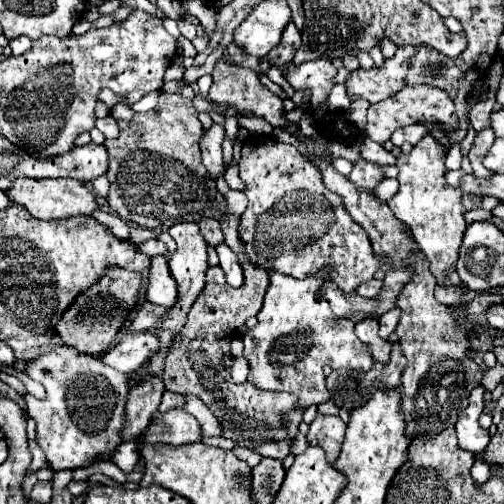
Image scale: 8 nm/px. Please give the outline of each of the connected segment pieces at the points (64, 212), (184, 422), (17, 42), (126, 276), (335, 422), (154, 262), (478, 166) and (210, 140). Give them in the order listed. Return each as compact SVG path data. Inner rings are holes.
M16 178L10 188L4 190L8 198L26 208L34 218L40 220L60 220L60 218L70 218L70 216L90 216L98 204L96 204L96 194L84 186L82 182L74 182L70 178Z
M182 408L168 410L166 414L154 414L148 430L138 440L138 448L142 444L168 444L182 446L192 444L202 438L202 430L198 420Z
M26 36L10 40L10 48L12 48L12 54L14 54L14 56L24 54L26 50L30 50L30 46L32 46L32 40L30 40L30 38L26 38Z
M110 268L110 272L98 284L84 290L62 316L62 320L56 326L60 340L82 354L102 354L104 350L108 350L124 320L134 312L140 282L142 276L138 272Z
M316 414L314 422L310 424L310 432L306 434L306 440L310 446L320 446L326 452L326 460L332 464L340 454L344 432L346 424L338 416Z
M154 256L150 258L150 274L146 286L146 298L158 306L174 306L176 304L176 282L166 266L166 258Z
M484 128L478 134L478 138L474 140L474 146L472 146L470 154L468 154L468 158L472 162L472 168L474 168L474 176L478 176L478 178L490 178L494 174L494 172L490 172L490 170L486 170L482 166L482 158L488 154L492 142L494 142L494 132L490 128Z
M212 124L208 132L204 132L200 148L202 148L202 162L210 174L210 178L218 180L224 174L224 160L222 160L222 136L224 128Z

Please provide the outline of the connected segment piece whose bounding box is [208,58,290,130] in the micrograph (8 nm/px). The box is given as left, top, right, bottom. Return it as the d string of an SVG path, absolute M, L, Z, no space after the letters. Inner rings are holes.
M224 58L216 64L214 72L212 72L214 84L208 92L208 100L210 102L224 102L230 104L238 116L248 116L252 114L254 118L264 118L274 130L286 130L286 126L290 124L284 118L284 108L282 108L282 100L272 94L258 78L258 74L254 70L246 70L246 68L238 68L238 66L230 66L224 62Z

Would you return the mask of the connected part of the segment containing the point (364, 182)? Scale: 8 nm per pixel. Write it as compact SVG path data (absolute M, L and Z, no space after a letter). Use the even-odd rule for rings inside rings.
M358 160L358 162L354 162L354 170L350 172L348 178L350 178L358 188L368 188L368 190L372 190L372 188L378 186L378 182L384 178L384 174L382 174L382 170L380 170L378 164L368 162L368 160Z

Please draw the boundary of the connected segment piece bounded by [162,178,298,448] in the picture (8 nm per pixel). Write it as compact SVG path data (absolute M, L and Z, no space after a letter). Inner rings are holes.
M224 178L218 180L216 186L222 194L226 194L226 200L228 200L226 214L224 214L226 218L224 222L220 222L220 228L224 232L224 242L238 254L242 268L244 268L246 286L232 288L228 284L214 283L204 286L204 290L200 292L200 296L196 298L196 302L192 304L188 312L188 322L184 324L182 334L176 338L174 350L170 350L166 356L166 370L164 370L162 382L166 390L170 392L178 392L178 394L188 392L188 394L202 398L206 406L210 406L210 410L222 422L226 438L234 440L238 446L254 448L268 440L284 440L286 428L282 424L282 412L290 410L298 402L298 398L288 392L266 392L266 390L258 390L250 382L234 384L230 380L232 356L228 352L230 350L228 342L236 334L236 328L244 326L244 322L250 316L256 316L260 312L254 308L262 308L264 294L268 290L270 280L268 280L266 270L252 266L248 258L242 254L244 250L238 240L238 220L240 220L240 214L246 210L246 202L248 202L246 196L242 192L228 190ZM194 308L202 308L202 310L194 310Z

